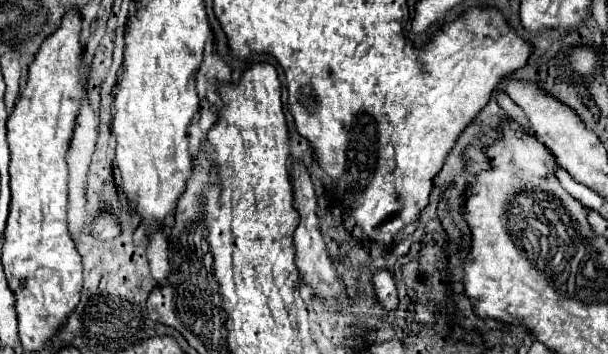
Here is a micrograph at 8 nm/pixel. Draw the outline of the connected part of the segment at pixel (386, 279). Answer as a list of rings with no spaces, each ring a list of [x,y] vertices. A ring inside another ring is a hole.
[[[381,271],[373,277],[375,283],[375,291],[379,301],[383,303],[383,307],[387,309],[395,309],[397,305],[397,289],[395,289],[395,281],[391,279],[391,275],[387,271]]]

